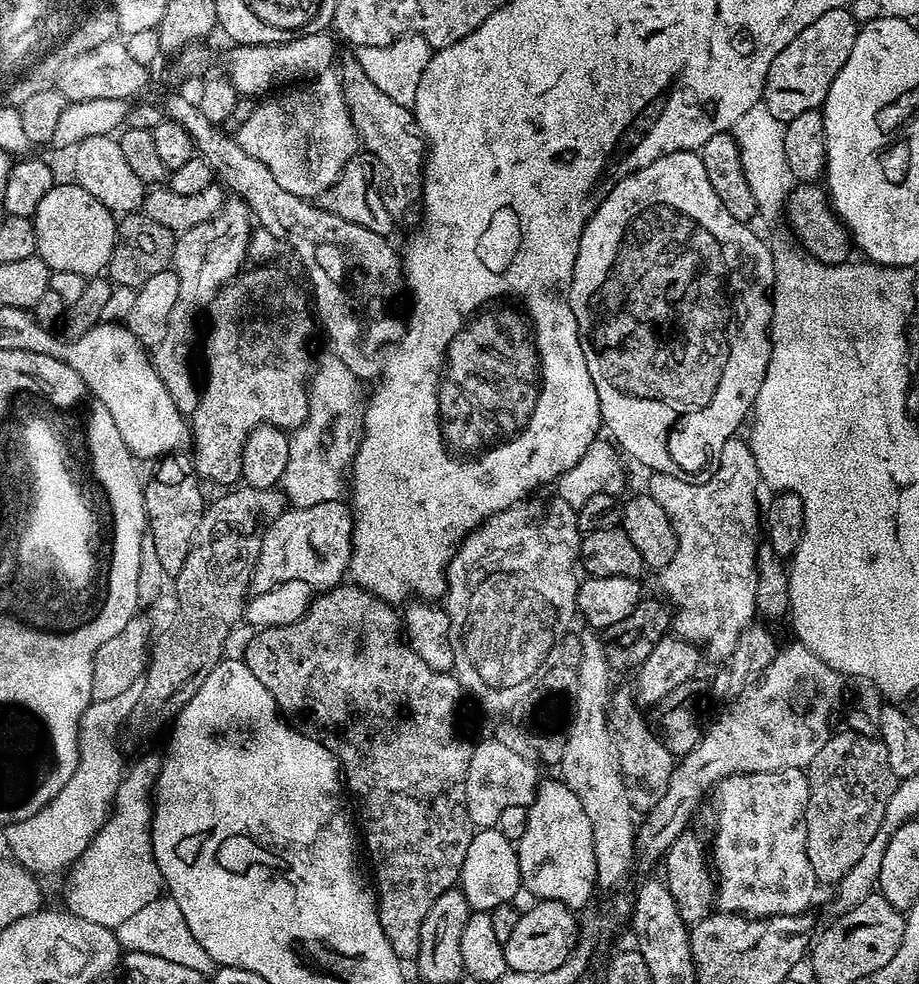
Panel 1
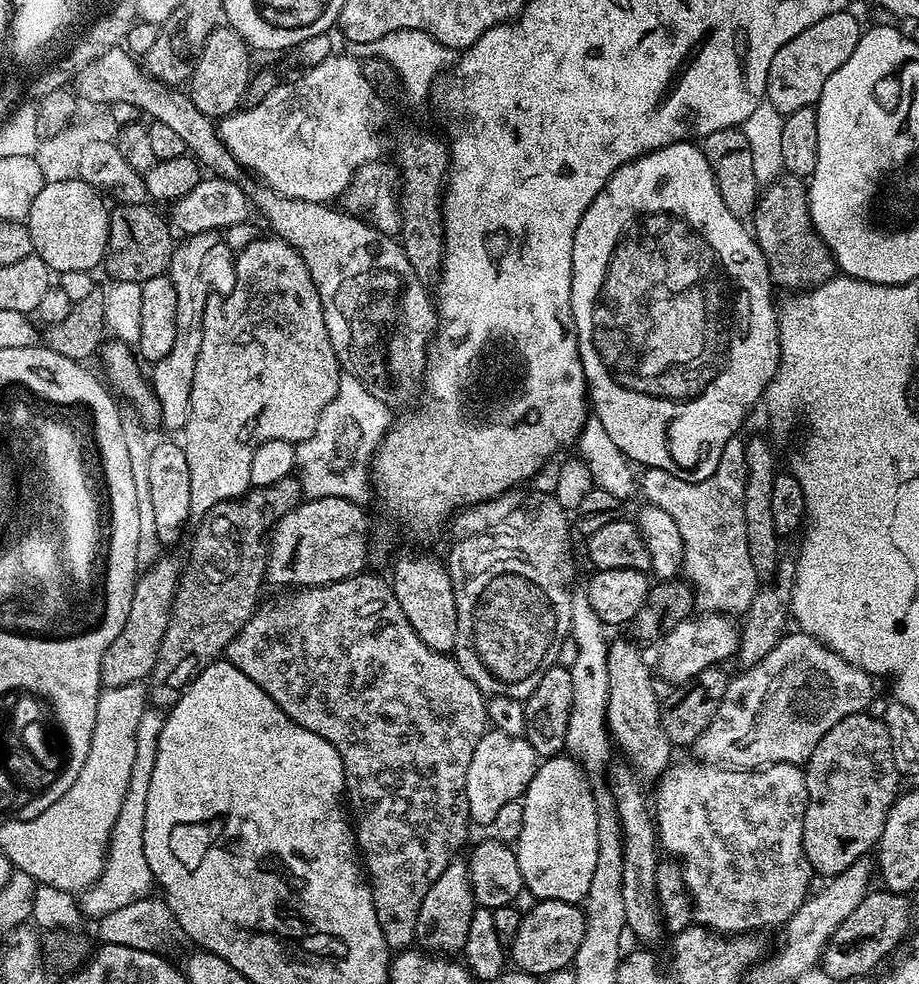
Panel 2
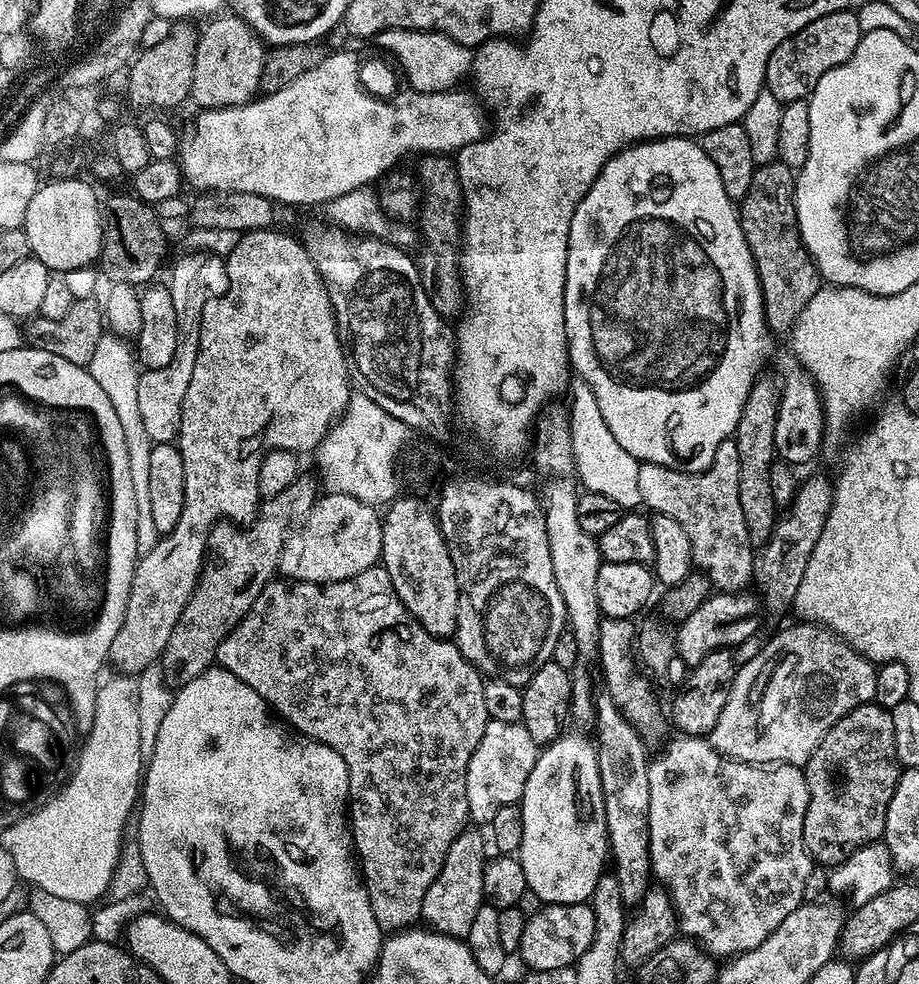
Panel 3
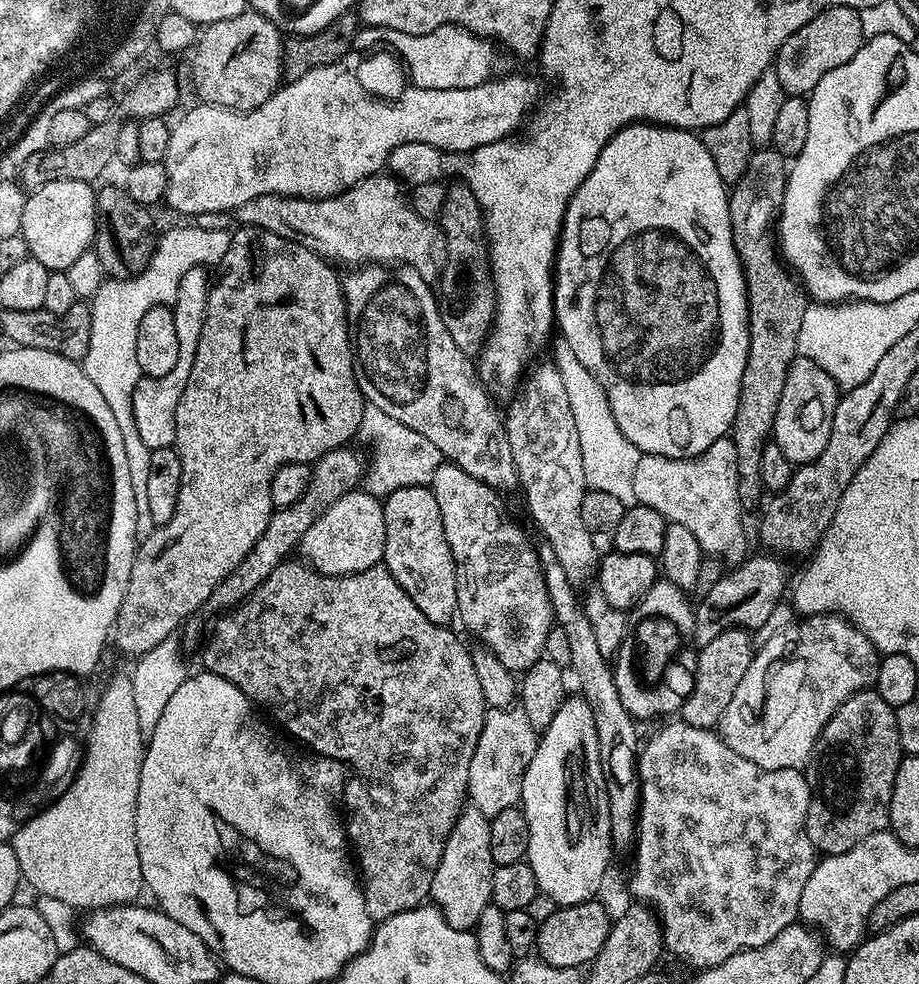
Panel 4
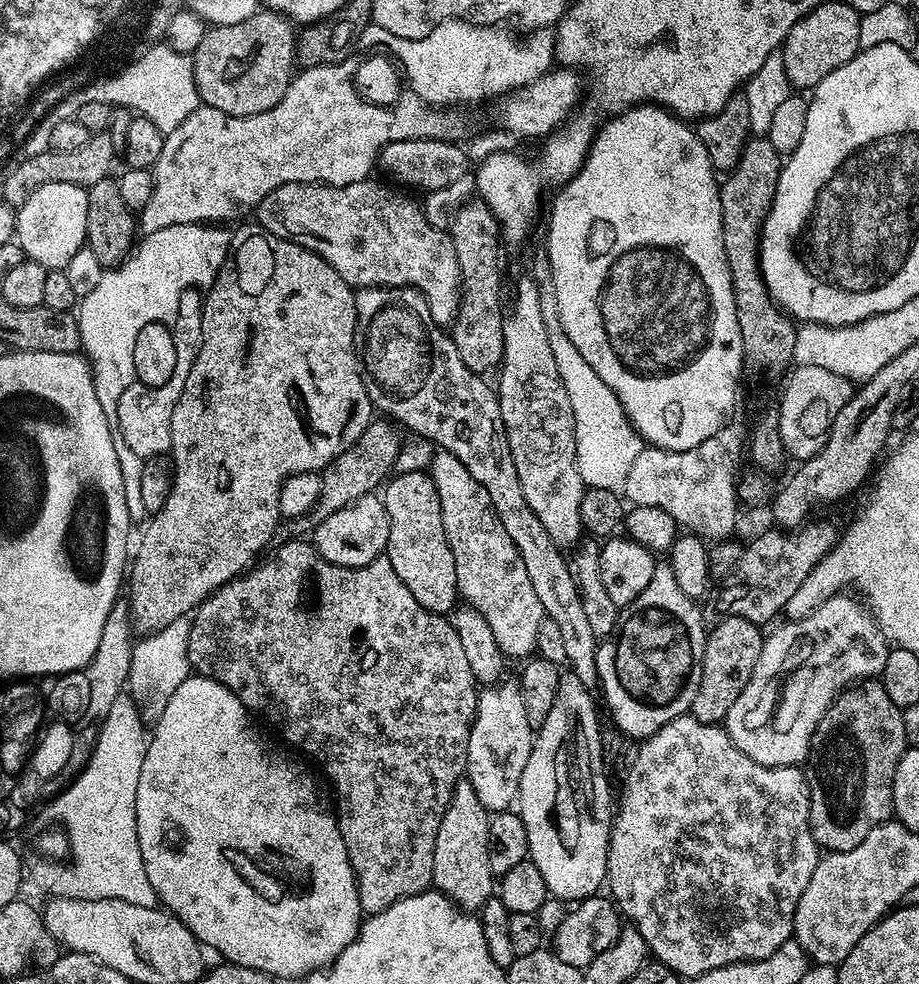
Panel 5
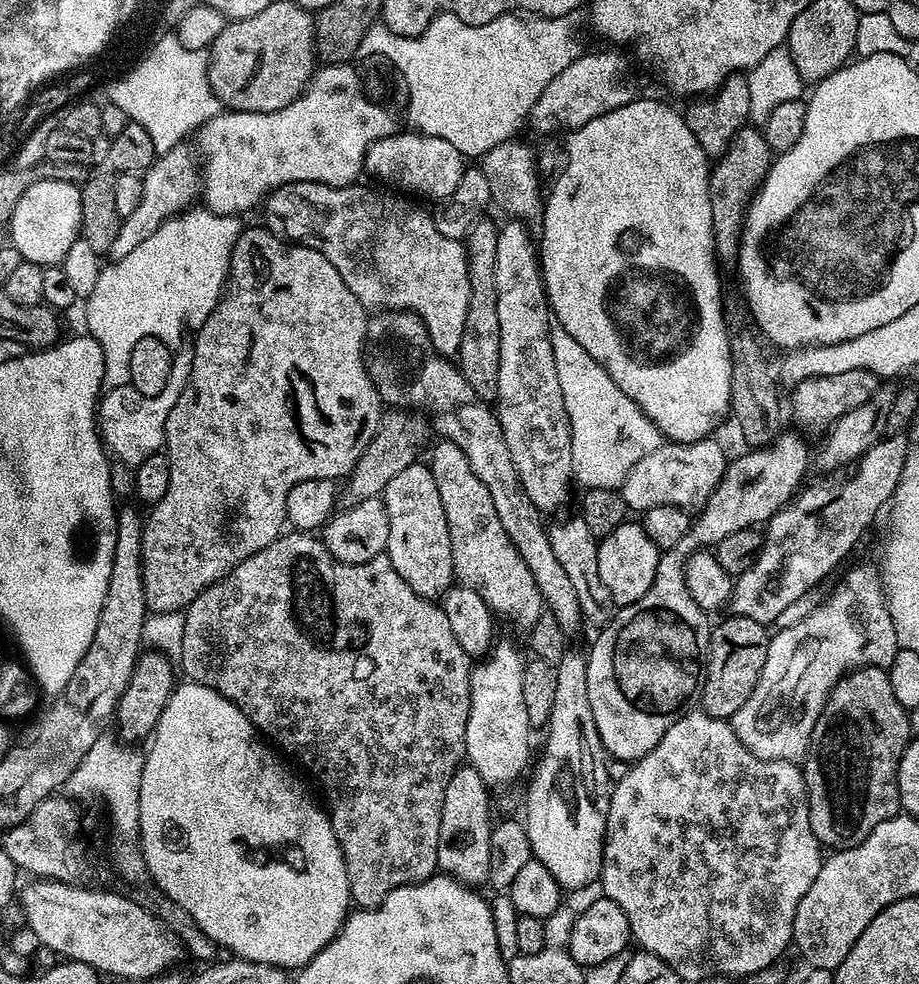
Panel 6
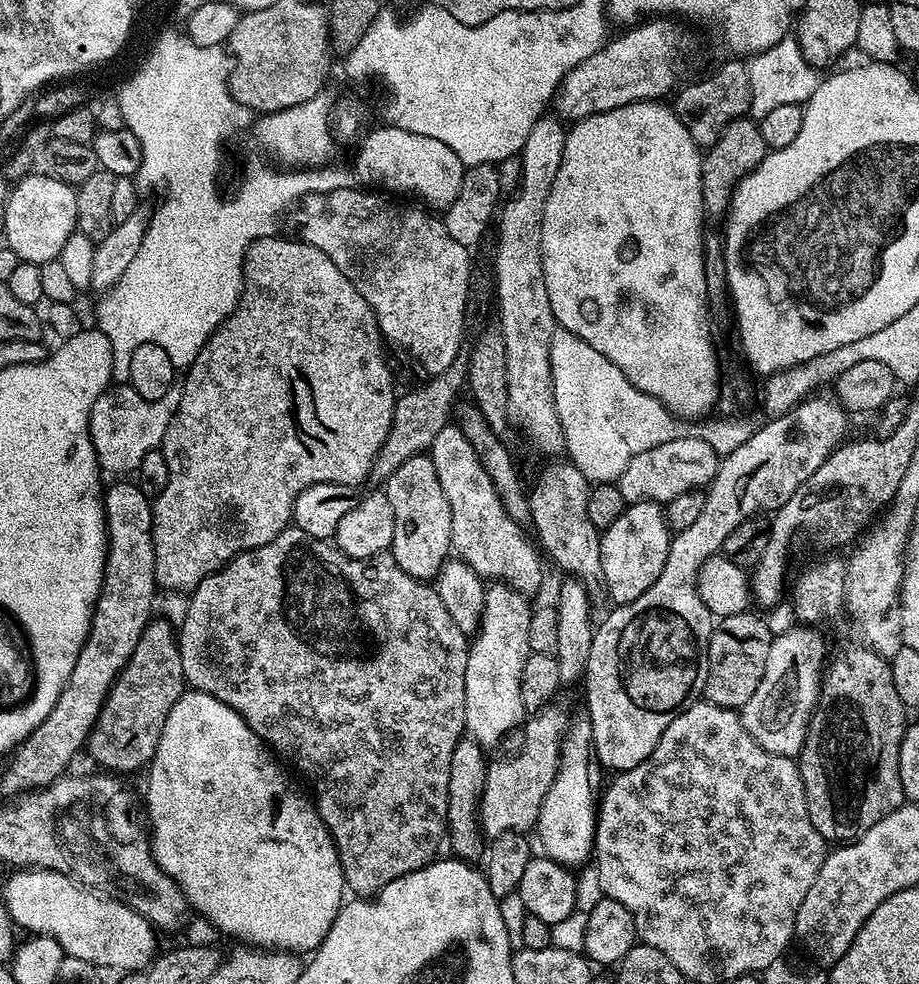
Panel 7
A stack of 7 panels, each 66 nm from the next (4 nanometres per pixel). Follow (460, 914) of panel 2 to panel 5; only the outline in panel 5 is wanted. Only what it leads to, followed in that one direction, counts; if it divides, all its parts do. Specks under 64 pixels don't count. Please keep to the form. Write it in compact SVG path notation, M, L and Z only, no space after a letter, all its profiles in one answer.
M466 778L459 780L454 786L454 794L442 816L438 838L434 842L434 870L432 871L432 888L449 896L458 908L469 914L479 913L487 900L494 896L494 877L490 870L490 813L482 806L474 786Z

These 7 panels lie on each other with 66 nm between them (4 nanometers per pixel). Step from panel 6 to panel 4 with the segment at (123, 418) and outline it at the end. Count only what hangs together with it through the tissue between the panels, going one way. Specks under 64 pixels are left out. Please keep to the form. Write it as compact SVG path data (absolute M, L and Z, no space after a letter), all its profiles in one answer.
M195 268L182 274L182 278L178 282L176 300L170 306L174 314L174 331L178 334L178 362L174 365L174 370L170 370L170 374L162 374L162 378L143 377L133 392L134 426L138 428L138 435L142 438L142 442L150 449L171 448L176 443L178 402L182 398L182 390L186 390L186 382L190 378L190 366L194 366L194 354L198 350L198 338L202 338L202 322L206 318L208 289L210 287L210 276L208 280L206 273L204 268Z

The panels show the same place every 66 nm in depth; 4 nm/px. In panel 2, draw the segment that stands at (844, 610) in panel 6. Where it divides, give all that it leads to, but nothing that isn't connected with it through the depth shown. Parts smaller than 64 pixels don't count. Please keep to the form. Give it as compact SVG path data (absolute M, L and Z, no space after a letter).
M792 630L781 635L779 642L757 664L747 665L741 676L733 675L728 689L706 730L702 730L694 745L695 755L703 763L733 770L759 770L770 764L803 765L814 754L814 746L842 718L859 716L869 711L873 677L861 668L847 664L834 650L821 644L805 632Z

